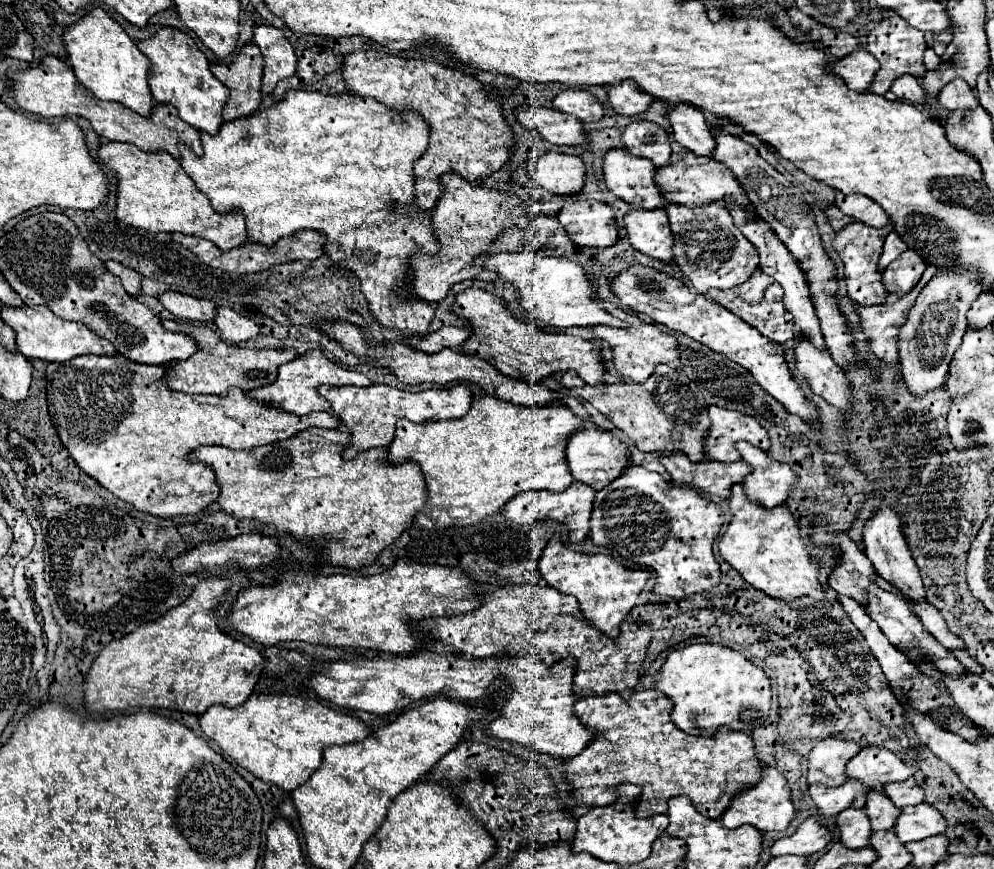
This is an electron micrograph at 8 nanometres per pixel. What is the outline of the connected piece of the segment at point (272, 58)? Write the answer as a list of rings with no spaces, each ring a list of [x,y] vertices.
[[[256,26],[252,42],[262,50],[264,56],[264,76],[262,76],[262,92],[272,94],[274,86],[296,74],[298,62],[294,48],[284,38],[282,30],[274,26]]]

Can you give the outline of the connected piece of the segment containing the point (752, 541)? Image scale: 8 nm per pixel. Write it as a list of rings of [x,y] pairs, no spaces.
[[[736,484],[730,490],[728,506],[732,512],[732,522],[720,540],[720,556],[740,572],[740,576],[752,584],[756,590],[762,590],[768,596],[794,600],[798,596],[810,596],[814,600],[822,600],[824,592],[816,578],[818,564],[812,562],[808,556],[804,542],[798,534],[798,526],[794,516],[788,512],[786,506],[764,508],[756,502],[750,502],[742,486]]]

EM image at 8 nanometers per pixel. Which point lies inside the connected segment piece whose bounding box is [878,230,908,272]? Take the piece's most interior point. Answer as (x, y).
(893, 247)

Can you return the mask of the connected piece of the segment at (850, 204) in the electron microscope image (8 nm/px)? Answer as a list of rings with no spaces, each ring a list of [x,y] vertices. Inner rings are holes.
[[[836,192],[836,200],[834,200],[834,206],[840,208],[844,214],[872,226],[872,228],[882,228],[884,224],[888,224],[888,216],[886,212],[876,204],[872,202],[870,198],[864,198],[862,194],[852,194],[852,196],[846,196],[846,194],[840,194]]]

